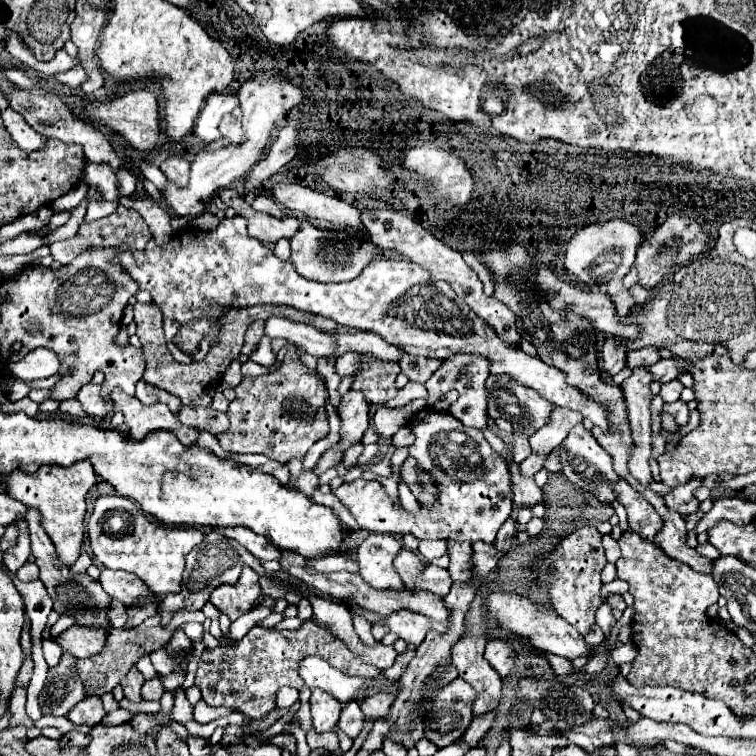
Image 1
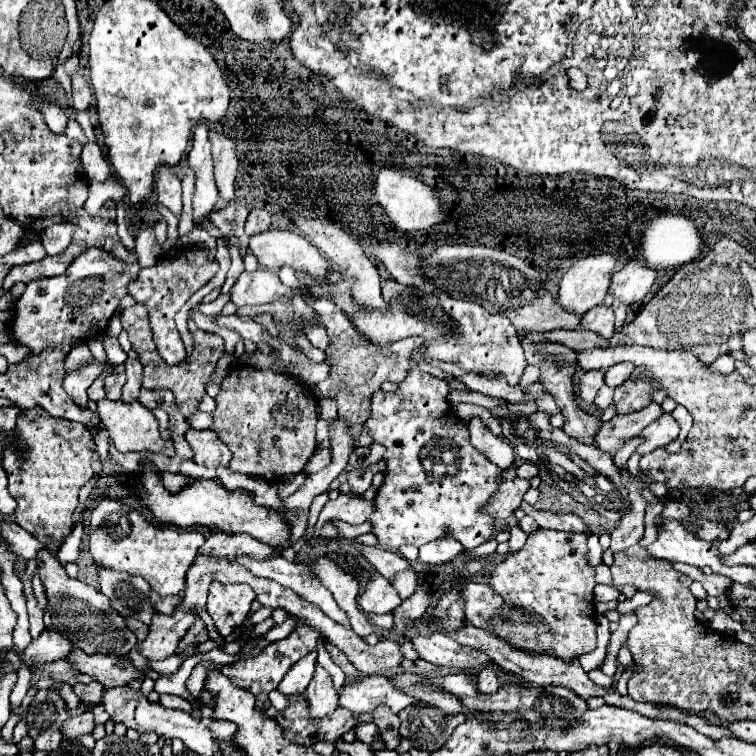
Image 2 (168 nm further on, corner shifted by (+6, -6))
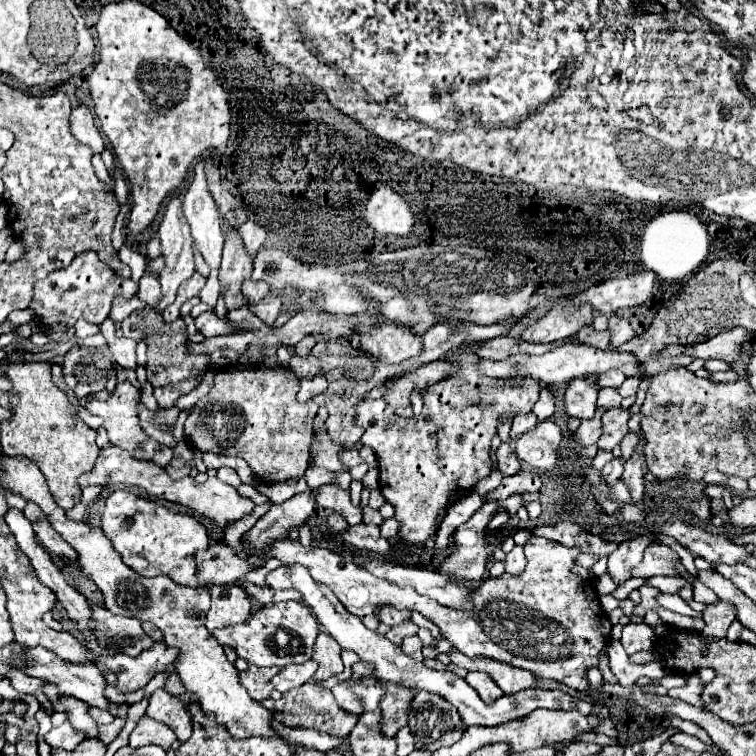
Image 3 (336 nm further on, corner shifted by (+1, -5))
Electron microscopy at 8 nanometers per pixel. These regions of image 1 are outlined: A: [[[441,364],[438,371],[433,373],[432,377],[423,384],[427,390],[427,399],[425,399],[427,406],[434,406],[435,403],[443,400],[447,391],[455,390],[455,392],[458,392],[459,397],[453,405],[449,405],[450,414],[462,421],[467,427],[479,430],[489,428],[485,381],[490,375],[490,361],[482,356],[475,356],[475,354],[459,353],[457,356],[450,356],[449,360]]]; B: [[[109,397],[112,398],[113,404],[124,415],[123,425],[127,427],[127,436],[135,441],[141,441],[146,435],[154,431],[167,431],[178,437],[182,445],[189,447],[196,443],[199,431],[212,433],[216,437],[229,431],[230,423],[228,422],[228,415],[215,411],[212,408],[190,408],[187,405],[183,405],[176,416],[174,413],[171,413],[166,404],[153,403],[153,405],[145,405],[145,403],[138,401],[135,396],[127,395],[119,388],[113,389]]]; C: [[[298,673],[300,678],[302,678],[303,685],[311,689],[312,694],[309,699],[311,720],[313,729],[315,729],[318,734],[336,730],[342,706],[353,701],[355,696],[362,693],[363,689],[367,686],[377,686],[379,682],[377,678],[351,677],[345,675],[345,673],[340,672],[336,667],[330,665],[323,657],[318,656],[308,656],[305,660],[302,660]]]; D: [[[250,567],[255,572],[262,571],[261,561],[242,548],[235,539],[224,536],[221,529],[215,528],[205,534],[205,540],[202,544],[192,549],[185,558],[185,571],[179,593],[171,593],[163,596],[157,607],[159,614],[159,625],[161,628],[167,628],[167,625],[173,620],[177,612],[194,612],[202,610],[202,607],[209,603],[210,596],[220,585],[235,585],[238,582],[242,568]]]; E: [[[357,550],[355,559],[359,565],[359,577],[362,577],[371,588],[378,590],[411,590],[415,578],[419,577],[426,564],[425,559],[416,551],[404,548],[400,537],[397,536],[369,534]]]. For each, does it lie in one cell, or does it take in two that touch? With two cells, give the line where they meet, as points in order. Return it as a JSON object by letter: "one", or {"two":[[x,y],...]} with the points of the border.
{"A":"one","B":{"two":[[177,415],[177,418],[183,424],[199,430]]},"C":{"two":[[311,689],[315,687],[325,689],[343,705]]},"D":"one","E":{"two":[[403,548],[396,554],[392,564],[404,587]]}}

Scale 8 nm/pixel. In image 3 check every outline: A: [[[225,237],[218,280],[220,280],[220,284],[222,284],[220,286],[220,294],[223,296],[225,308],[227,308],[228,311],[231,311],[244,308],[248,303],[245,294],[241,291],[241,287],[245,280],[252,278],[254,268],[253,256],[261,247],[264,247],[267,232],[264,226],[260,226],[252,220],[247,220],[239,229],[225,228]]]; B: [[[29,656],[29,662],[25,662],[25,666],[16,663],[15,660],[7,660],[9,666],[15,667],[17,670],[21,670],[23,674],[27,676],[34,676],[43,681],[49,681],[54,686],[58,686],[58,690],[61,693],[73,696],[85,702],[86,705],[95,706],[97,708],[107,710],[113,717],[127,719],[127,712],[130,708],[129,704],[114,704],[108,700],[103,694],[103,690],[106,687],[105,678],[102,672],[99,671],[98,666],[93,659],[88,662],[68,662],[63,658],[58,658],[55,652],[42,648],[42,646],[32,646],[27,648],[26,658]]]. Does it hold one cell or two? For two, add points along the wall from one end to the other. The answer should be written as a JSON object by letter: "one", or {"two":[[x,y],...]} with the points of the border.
{"A":{"two":[[238,229],[238,236],[243,247],[252,256]]},"B":"one"}

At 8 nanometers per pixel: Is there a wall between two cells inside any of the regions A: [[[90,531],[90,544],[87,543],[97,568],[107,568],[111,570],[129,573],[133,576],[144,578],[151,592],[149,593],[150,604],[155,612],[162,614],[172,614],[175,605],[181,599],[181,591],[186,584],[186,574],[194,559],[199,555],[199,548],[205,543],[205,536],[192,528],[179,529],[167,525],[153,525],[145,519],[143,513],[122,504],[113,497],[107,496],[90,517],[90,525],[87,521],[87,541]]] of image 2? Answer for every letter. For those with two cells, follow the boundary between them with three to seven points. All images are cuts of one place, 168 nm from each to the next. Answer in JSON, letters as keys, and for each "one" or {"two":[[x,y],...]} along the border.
{"A":{"two":[[151,592],[157,596],[180,596]]}}

